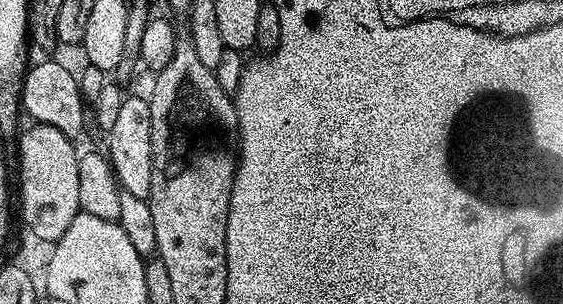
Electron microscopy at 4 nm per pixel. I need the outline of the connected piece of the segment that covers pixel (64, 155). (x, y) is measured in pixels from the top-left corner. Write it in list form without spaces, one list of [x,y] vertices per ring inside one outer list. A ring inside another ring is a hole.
[[[29,124],[29,129],[19,134],[18,148],[20,150],[20,213],[24,216],[23,224],[34,231],[41,239],[55,243],[70,227],[70,223],[81,212],[78,199],[78,149],[75,149],[73,138],[62,135],[58,127],[49,125]]]

